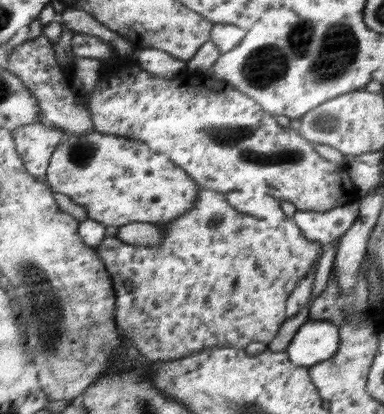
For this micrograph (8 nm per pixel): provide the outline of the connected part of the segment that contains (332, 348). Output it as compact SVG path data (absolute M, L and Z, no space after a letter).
M312 318L300 326L285 351L290 362L308 369L333 358L338 346L341 346L341 330L337 324Z

